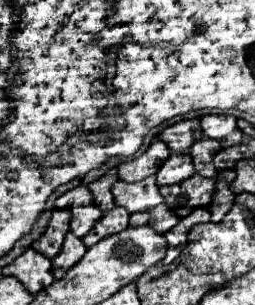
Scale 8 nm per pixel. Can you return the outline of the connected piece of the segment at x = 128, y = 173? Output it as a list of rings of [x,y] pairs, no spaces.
[[[154,138],[150,148],[136,160],[132,162],[122,162],[118,166],[118,174],[120,174],[120,180],[124,182],[140,182],[152,174],[158,172],[158,166],[162,166],[162,162],[166,162],[166,158],[170,158],[170,150],[168,146],[160,140],[160,138]]]

